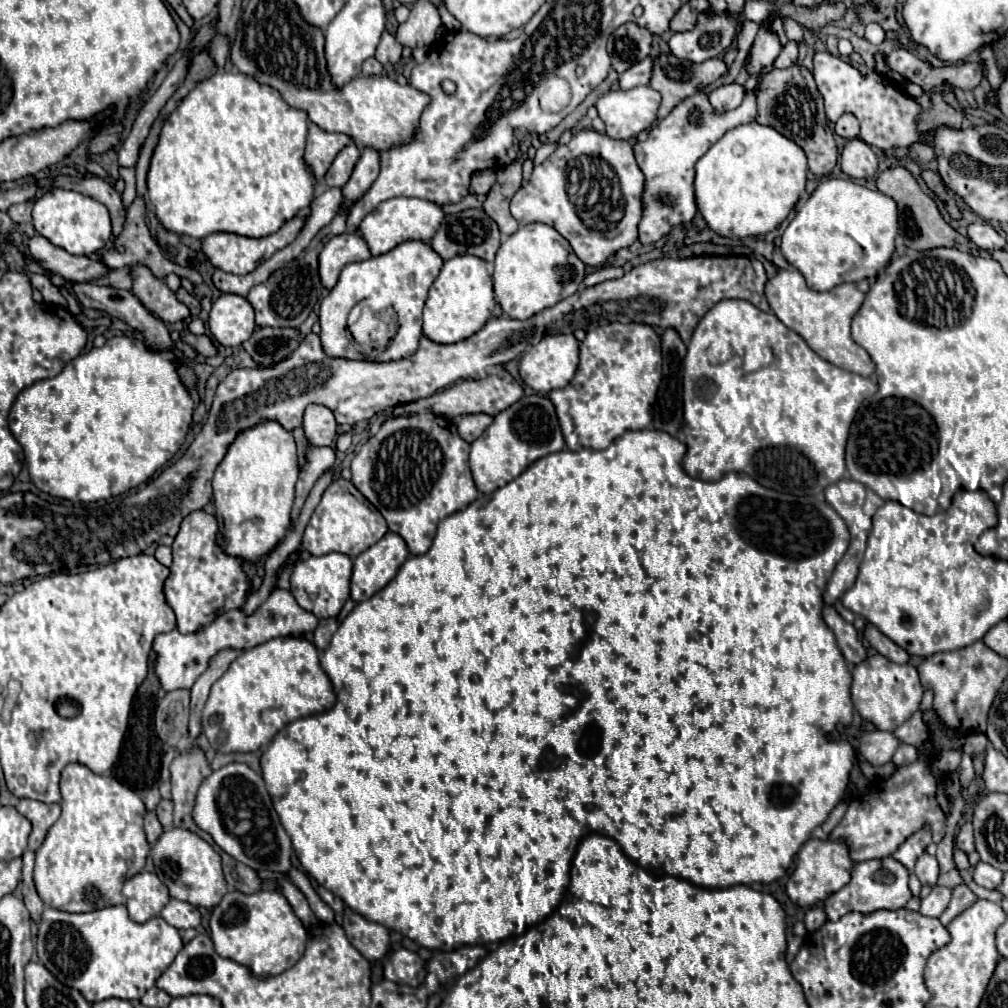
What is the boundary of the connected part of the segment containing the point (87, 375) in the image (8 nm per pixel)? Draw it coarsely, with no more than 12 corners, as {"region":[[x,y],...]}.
{"region":[[116,336],[22,390],[34,486],[96,502],[172,460],[170,352]]}

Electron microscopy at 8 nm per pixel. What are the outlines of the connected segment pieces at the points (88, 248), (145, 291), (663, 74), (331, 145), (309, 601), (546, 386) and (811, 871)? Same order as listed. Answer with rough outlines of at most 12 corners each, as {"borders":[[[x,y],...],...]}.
{"borders":[[[54,188],[34,202],[40,236],[92,256],[112,238],[108,208]],[[134,264],[134,296],[160,320],[182,322],[190,310],[148,266]],[[654,58],[650,88],[662,120],[684,98],[726,74],[720,58],[694,64]],[[308,122],[304,162],[322,180],[336,154],[352,140]],[[352,560],[294,564],[290,592],[316,618],[336,618],[350,598]],[[574,334],[544,336],[520,359],[540,394],[564,388],[578,366]],[[808,840],[786,894],[802,908],[850,882],[848,848]]]}

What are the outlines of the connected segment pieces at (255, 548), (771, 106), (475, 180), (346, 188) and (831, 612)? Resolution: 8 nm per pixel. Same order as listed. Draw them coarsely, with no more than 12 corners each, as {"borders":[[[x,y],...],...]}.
{"borders":[[[238,434],[212,480],[226,554],[256,564],[290,526],[296,444]],[[812,72],[758,78],[756,122],[806,152],[816,176],[838,160]],[[492,170],[472,176],[470,194],[488,194],[496,174]],[[364,148],[342,186],[340,210],[352,208],[378,176],[378,152]],[[832,606],[824,622],[834,632],[850,666],[864,662],[866,650],[858,632]]]}

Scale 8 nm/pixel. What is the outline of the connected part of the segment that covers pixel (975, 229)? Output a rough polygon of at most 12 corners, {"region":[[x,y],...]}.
{"region":[[972,224],[968,238],[988,252],[1002,250],[1006,238],[990,224]]}

